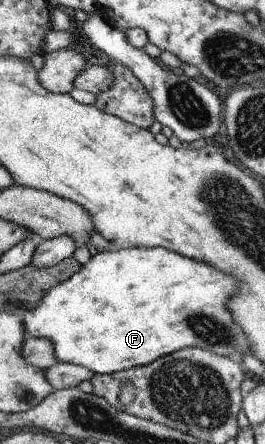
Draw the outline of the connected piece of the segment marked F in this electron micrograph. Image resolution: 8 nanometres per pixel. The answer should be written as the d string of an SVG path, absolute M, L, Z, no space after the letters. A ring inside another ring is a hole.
M122 248L119 251L111 252L111 250L95 250L85 265L81 266L77 274L70 277L67 281L54 285L42 298L40 302L27 311L21 312L24 321L24 328L27 335L33 337L47 338L54 345L54 352L58 361L67 362L85 366L95 374L112 374L118 371L131 369L133 366L144 366L160 357L169 355L183 348L203 348L204 350L213 349L213 353L223 355L223 357L231 357L233 361L242 364L239 355L249 353L249 345L247 345L247 337L243 333L243 329L239 324L235 325L235 320L231 319L231 313L227 311L227 301L229 297L237 291L239 283L225 273L219 273L219 269L211 267L211 265L203 265L199 261L191 261L179 253L171 253L167 249L131 249Z

